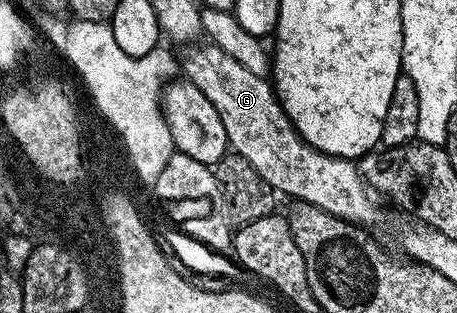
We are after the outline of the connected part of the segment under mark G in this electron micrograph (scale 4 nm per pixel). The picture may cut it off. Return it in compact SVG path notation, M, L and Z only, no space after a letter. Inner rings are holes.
M199 44L184 49L188 50L183 60L181 56L181 70L187 73L186 81L202 94L213 113L221 116L228 147L249 160L249 164L257 168L261 180L268 182L280 195L288 194L291 200L319 206L327 214L334 214L359 228L379 226L386 220L386 212L379 207L380 199L369 189L361 170L359 174L355 167L358 165L352 159L334 158L309 145L296 132L267 78L253 76L245 64L233 60L229 52L221 52L214 44L195 45Z

